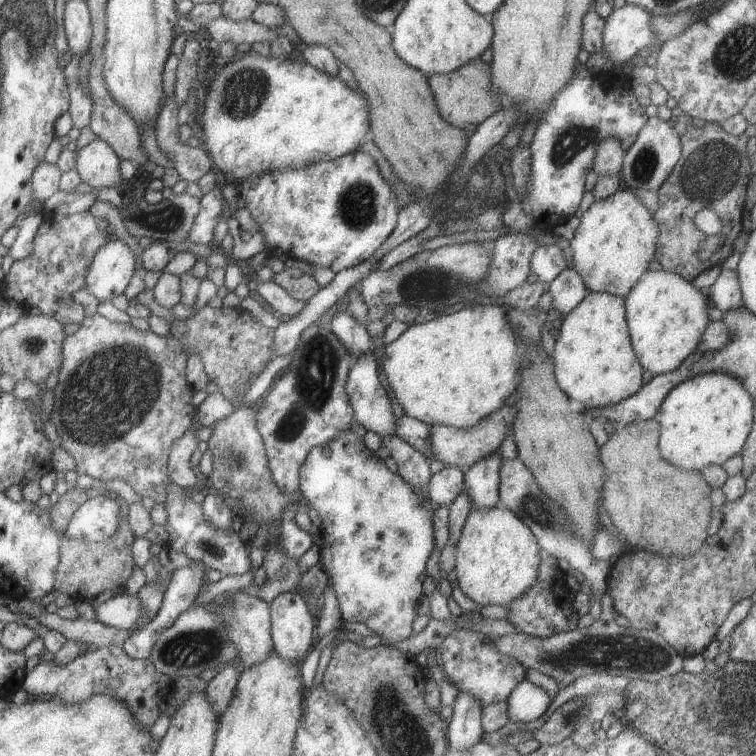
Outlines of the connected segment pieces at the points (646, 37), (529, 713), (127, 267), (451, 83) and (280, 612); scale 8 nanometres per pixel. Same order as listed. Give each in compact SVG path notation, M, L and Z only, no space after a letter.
M625 3L604 20L602 48L616 66L639 53L655 54L661 44L651 26L652 14Z
M523 679L505 700L508 720L525 724L541 721L550 712L551 699L543 688Z
M111 236L93 255L83 288L99 302L110 302L123 294L134 273L135 253L121 240Z
M479 58L445 74L427 75L426 81L441 118L451 126L461 129L467 124L478 125L501 108L501 98L492 91L490 66Z
M287 591L278 594L268 604L268 607L270 610L270 635L275 654L283 660L300 664L316 642L313 631L315 616L307 608L305 599L299 592Z

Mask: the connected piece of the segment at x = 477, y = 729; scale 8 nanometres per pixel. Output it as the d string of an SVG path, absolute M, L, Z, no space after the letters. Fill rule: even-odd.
M458 692L446 728L448 748L467 749L481 741L481 707L470 694Z

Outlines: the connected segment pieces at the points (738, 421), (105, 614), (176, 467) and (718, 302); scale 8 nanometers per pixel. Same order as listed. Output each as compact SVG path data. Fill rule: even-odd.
M707 373L705 375L697 375L691 377L683 382L674 386L662 400L658 413L652 418L659 425L659 436L658 436L658 449L661 458L668 462L671 466L677 467L681 471L699 471L706 466L720 465L724 460L731 458L732 456L739 455L742 452L742 446L744 445L745 439L749 434L753 422L753 411L754 404L751 397L748 395L746 389L737 380L737 378L730 377L725 373Z
M121 590L115 596L98 604L94 610L95 619L104 625L128 629L136 623L140 615L140 602L135 595L130 595Z
M195 419L192 426L185 431L185 434L170 444L167 465L169 478L182 489L191 488L198 484L189 462L189 456L197 448L198 440L194 437L194 430L198 426L199 424Z
M721 268L710 286L707 299L710 306L718 308L722 313L743 307L744 302L736 272Z

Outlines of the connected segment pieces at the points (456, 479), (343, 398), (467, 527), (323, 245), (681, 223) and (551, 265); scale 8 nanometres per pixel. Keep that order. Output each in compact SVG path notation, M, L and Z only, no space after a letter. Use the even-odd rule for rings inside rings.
M444 467L430 476L428 498L437 506L449 506L464 490L463 470L459 467Z
M315 324L309 325L299 335L299 342L291 354L293 358L289 366L274 379L272 388L258 402L259 410L255 419L272 479L286 495L293 495L298 488L298 470L306 459L308 450L316 444L332 439L337 431L349 429L349 422L354 420L354 412L345 392L345 383L348 370L356 362L330 329Z
M501 503L488 509L471 509L455 544L454 569L463 594L477 604L506 605L527 592L537 580L541 548L533 533L514 512Z
M356 151L300 169L273 167L260 175L251 175L241 183L239 198L245 200L245 208L263 231L269 255L274 250L281 250L291 258L311 266L330 268L334 273L369 258L395 228L401 207L389 184L383 184L373 158Z
M681 114L671 116L667 122L678 134L681 152L679 160L666 176L665 182L658 188L658 208L652 214L655 224L658 226L659 236L656 244L654 259L659 262L665 272L672 272L681 276L683 280L691 281L704 270L713 266L719 266L731 252L733 252L733 240L741 232L741 212L744 210L745 188L750 184L749 159L745 156L745 143L747 134L730 135L719 123L708 123ZM701 209L712 209L720 218L721 230L711 235L703 234L693 224L693 217Z
M556 245L538 246L532 252L530 260L530 272L539 281L550 283L563 269L569 265L563 259L563 251Z

